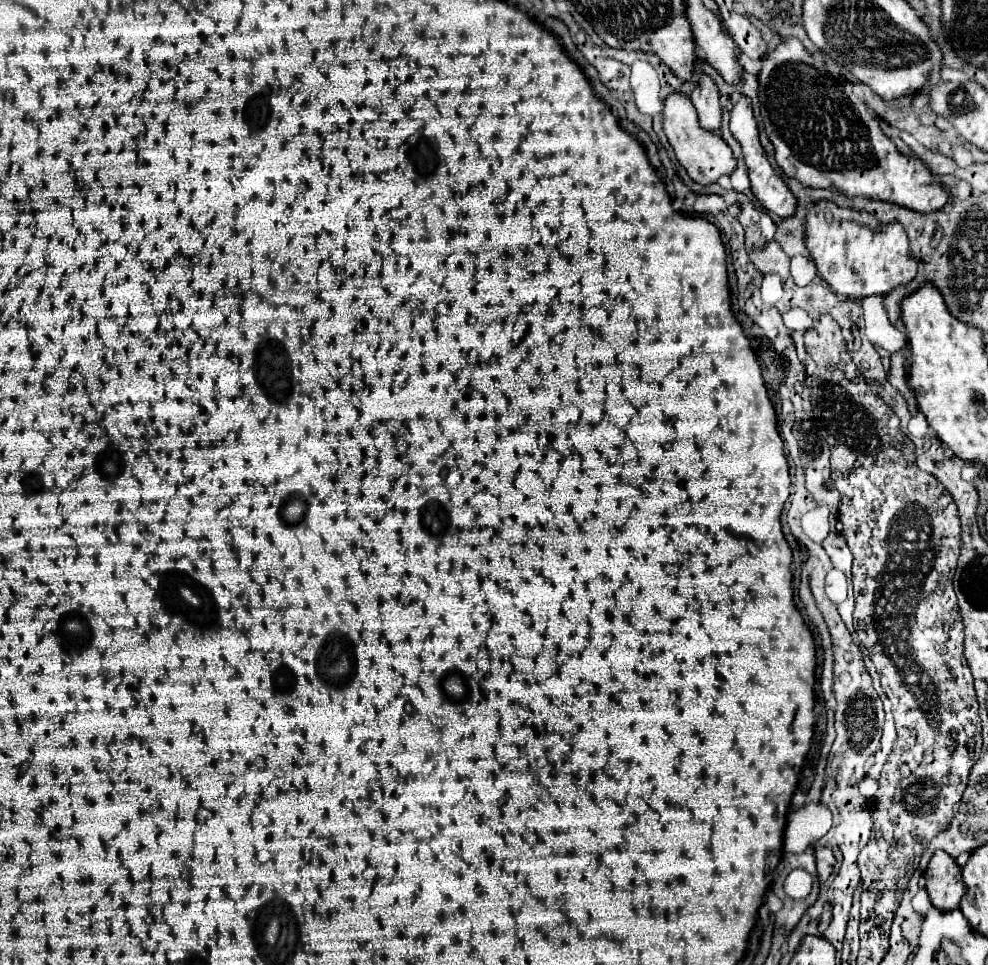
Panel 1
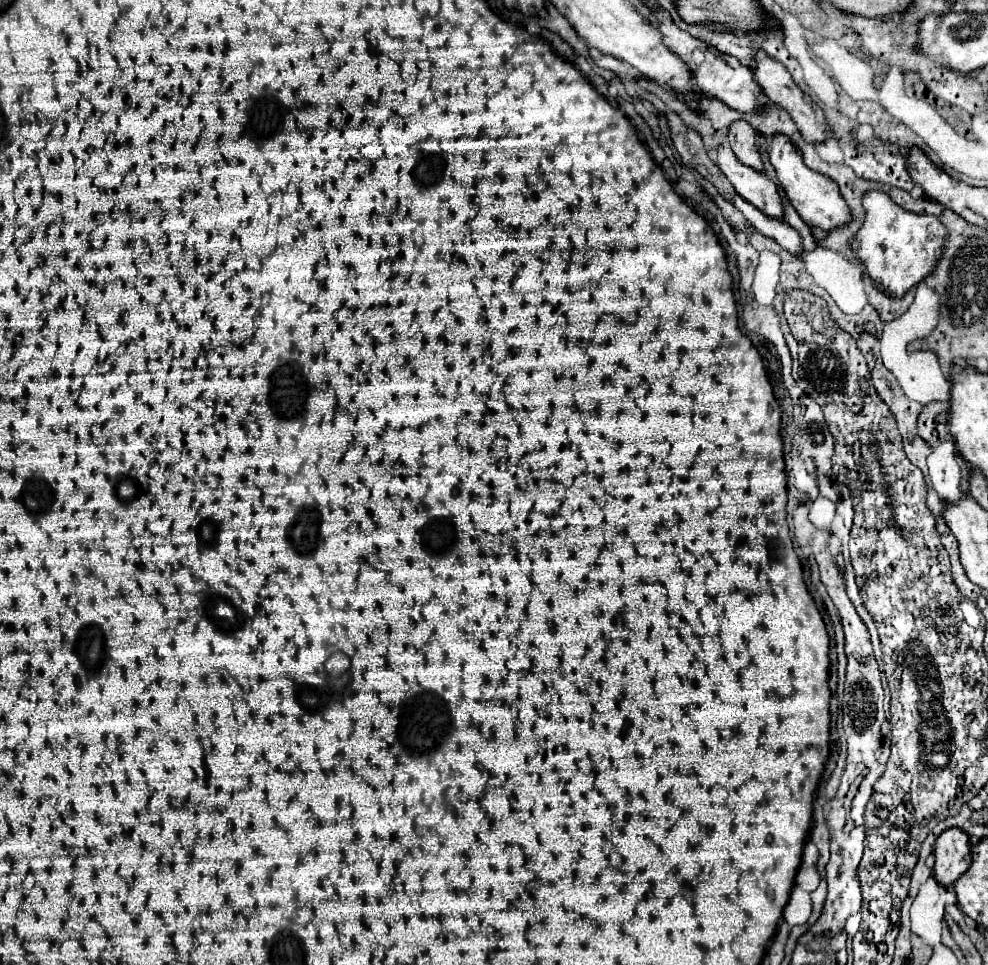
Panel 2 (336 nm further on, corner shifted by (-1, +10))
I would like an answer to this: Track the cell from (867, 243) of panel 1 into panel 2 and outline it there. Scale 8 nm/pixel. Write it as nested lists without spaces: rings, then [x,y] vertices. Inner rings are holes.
[[[868,191],[862,197],[862,207],[866,215],[852,241],[852,251],[864,265],[866,275],[874,281],[876,289],[888,293],[888,297],[902,297],[932,271],[940,257],[946,229],[932,215],[916,215],[902,209],[882,191]]]

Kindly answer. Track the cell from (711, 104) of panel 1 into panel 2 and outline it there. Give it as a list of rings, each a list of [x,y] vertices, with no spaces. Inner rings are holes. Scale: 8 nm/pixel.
[[[738,119],[730,123],[728,145],[744,165],[750,165],[756,171],[762,171],[762,161],[754,147],[754,129],[746,121]]]

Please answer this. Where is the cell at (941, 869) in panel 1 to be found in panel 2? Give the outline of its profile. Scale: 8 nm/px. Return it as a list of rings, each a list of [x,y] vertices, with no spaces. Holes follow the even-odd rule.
[[[952,827],[946,829],[934,843],[934,879],[942,887],[954,885],[958,877],[966,873],[970,867],[970,843],[968,835],[964,835],[960,829]]]

